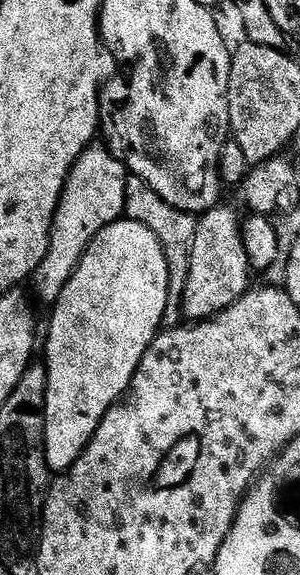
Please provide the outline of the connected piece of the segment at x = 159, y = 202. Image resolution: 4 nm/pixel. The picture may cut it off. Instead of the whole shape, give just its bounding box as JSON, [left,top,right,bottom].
[123,176,197,330]

